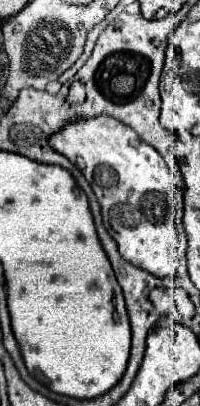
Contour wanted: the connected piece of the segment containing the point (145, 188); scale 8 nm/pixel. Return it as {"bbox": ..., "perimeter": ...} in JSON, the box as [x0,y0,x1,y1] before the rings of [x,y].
{"bbox":[50,115,182,277],"perimeter":[[[108,115],[70,123],[68,127],[64,127],[64,131],[56,133],[50,143],[58,153],[76,163],[76,167],[92,185],[94,195],[98,197],[98,203],[102,207],[104,227],[118,243],[120,255],[156,277],[172,277],[178,267],[178,219],[182,217],[182,195],[178,195],[178,201],[172,201],[172,197],[168,199],[168,185],[176,185],[176,179],[170,175],[160,153],[154,147],[142,143],[142,139],[138,139],[138,135],[130,127]]]}

